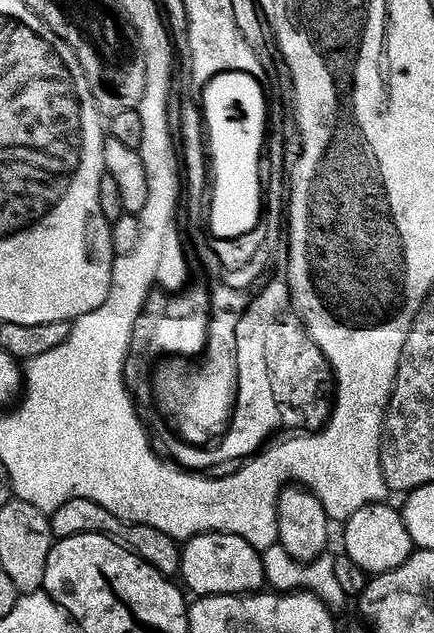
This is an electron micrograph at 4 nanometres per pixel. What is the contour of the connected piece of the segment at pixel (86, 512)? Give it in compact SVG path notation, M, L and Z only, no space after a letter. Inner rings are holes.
M72 497L67 499L67 503L59 503L59 507L55 507L55 511L49 514L49 522L54 538L70 537L76 533L98 533L121 542L126 549L151 563L151 567L155 567L155 571L159 571L164 577L173 579L181 572L181 545L178 538L159 531L159 527L134 525L132 521L123 521L111 511L107 511L107 507L91 499Z

